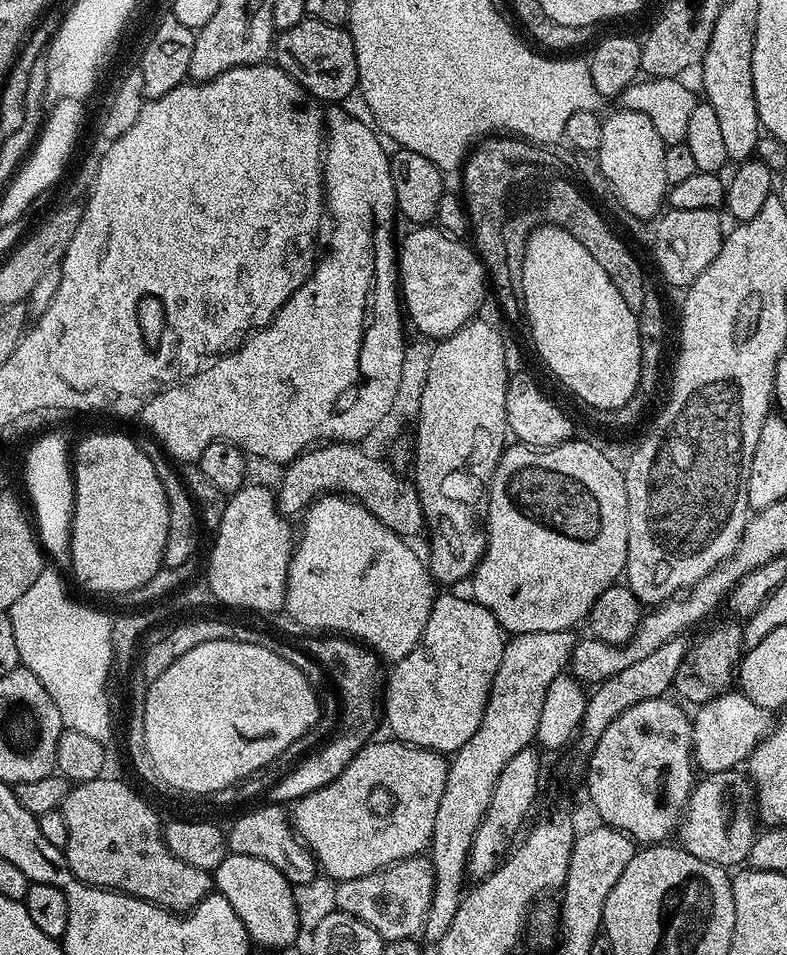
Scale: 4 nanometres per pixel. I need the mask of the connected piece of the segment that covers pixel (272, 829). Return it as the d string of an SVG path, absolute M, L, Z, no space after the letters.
M265 803L265 808L256 808L253 812L244 812L227 829L229 853L234 855L250 855L264 859L281 871L282 875L293 886L308 883L318 876L318 865L307 844L296 834L292 827L289 813L275 803Z

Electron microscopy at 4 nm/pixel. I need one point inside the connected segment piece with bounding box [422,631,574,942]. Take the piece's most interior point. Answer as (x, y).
(531, 660)

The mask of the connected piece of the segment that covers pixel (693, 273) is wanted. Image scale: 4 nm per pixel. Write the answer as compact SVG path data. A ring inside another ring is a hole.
M672 208L659 217L660 225L656 228L656 268L666 283L673 284L679 290L687 290L698 274L702 274L702 270L706 270L706 266L718 258L718 250L722 250L726 235L720 214L714 208Z

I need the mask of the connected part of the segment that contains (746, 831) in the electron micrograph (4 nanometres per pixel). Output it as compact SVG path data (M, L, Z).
M743 771L710 772L703 778L697 779L692 797L688 799L686 815L681 819L678 829L679 847L685 848L694 858L702 858L702 862L719 864L721 868L731 869L731 864L743 865L750 854L750 846L758 835L758 809L754 785Z

